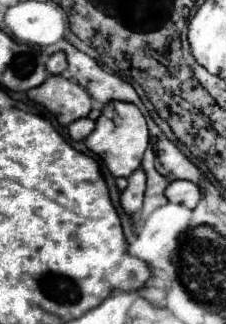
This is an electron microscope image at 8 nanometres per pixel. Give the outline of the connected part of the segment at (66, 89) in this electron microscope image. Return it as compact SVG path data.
M49 76L41 86L29 90L27 96L45 106L61 126L85 118L91 112L89 92L63 76Z

